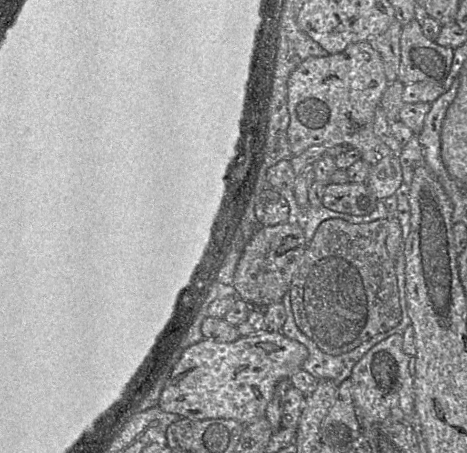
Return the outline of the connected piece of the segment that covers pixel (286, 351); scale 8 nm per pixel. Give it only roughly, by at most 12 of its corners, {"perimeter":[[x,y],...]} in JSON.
{"perimeter":[[282,332],[181,352],[158,407],[265,416],[307,348]]}

